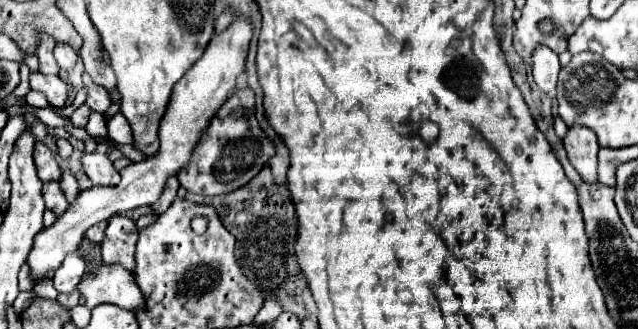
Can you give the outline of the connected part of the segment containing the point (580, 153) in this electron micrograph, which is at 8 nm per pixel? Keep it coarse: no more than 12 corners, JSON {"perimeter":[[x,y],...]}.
{"perimeter":[[569,127],[567,157],[585,183],[597,183],[597,135]]}

